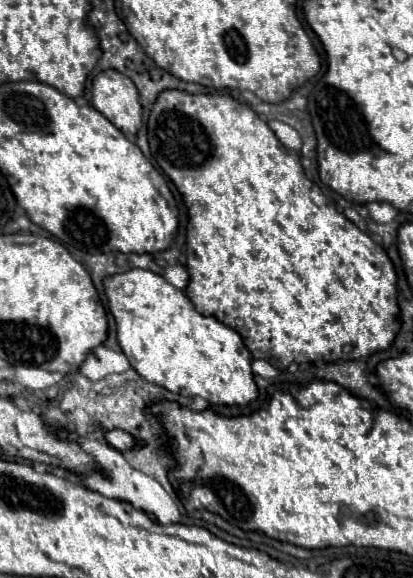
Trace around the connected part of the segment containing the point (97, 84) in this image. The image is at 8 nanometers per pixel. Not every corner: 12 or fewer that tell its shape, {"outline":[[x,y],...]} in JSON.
{"outline":[[117,70],[91,82],[93,106],[123,134],[141,126],[135,84]]}

